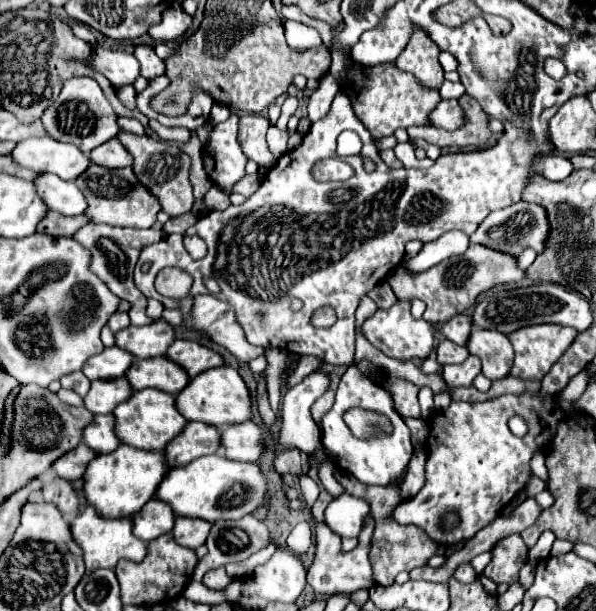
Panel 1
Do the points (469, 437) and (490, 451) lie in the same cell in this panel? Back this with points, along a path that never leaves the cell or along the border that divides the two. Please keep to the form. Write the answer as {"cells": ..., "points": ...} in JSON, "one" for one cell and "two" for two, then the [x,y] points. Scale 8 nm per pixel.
{"cells":"one","points":[[473,452]]}

